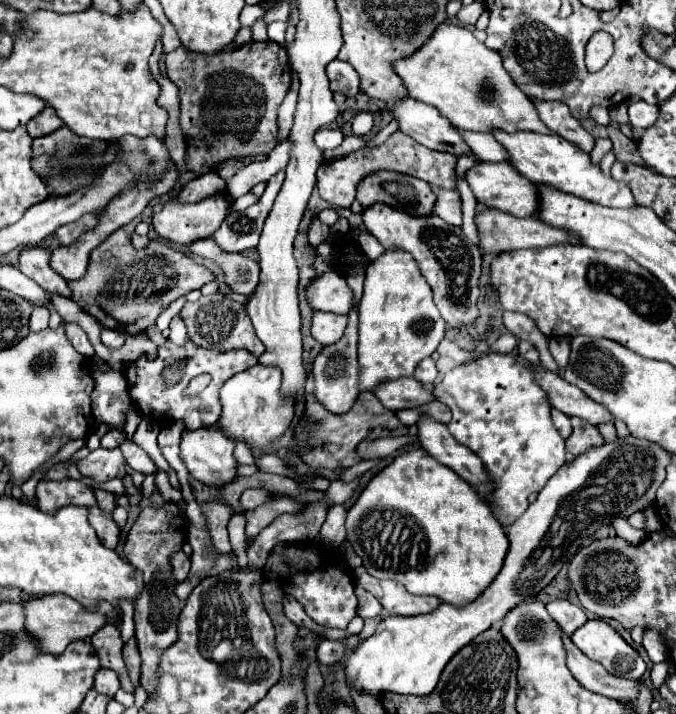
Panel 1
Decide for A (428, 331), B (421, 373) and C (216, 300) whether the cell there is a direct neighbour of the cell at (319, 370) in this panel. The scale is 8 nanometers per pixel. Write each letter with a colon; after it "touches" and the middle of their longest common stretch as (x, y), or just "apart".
A: touches (356, 349)
B: apart
C: apart

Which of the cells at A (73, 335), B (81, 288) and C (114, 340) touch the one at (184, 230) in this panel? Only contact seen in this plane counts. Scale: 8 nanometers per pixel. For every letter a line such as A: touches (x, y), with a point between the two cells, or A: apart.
A: apart
B: touches (168, 242)
C: apart

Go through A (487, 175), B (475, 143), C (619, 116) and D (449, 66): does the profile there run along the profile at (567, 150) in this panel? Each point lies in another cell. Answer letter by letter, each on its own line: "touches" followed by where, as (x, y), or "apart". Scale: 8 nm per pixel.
A: touches (522, 175)
B: touches (502, 145)
C: apart
D: touches (523, 130)

